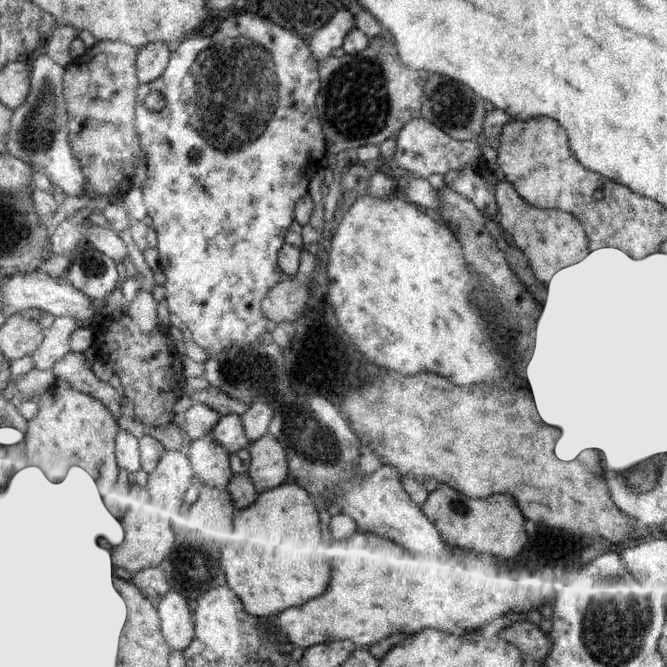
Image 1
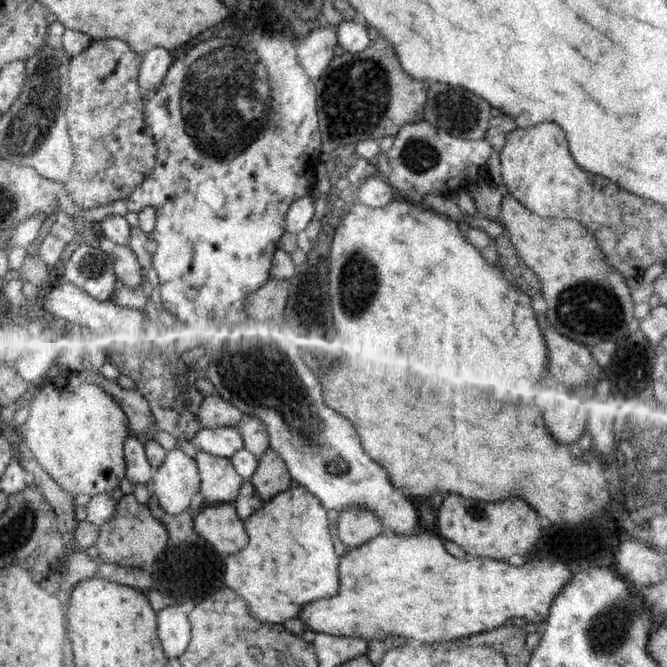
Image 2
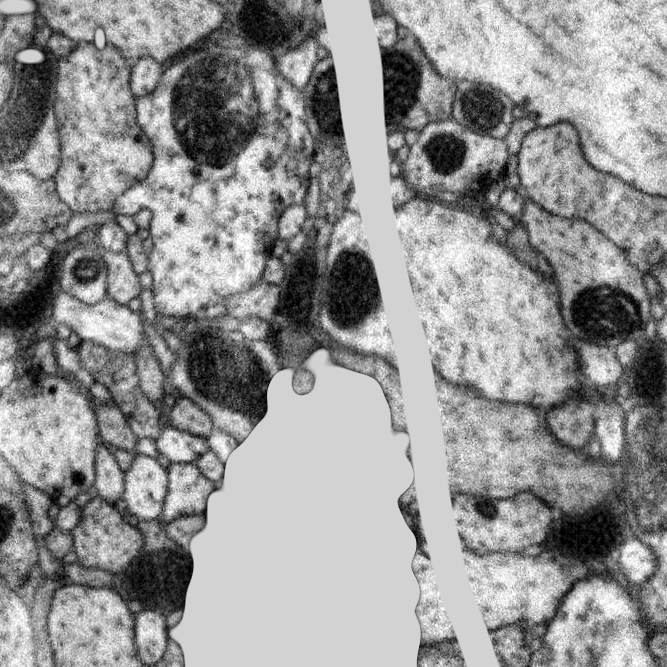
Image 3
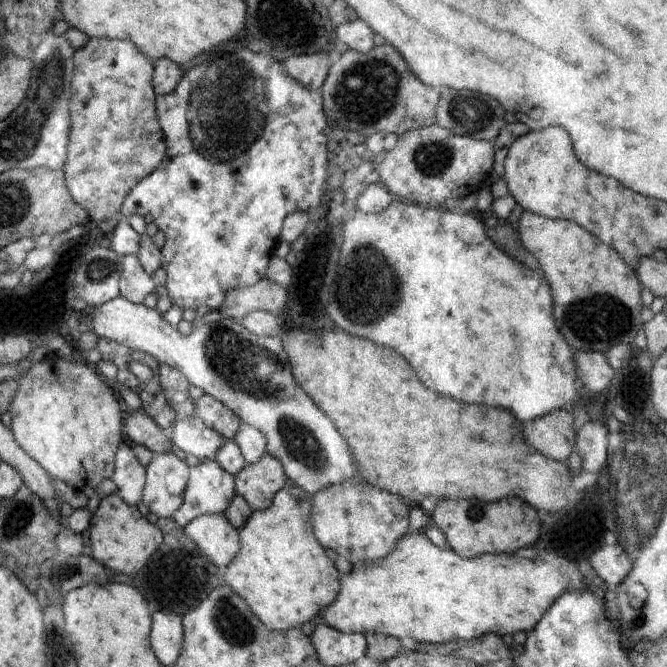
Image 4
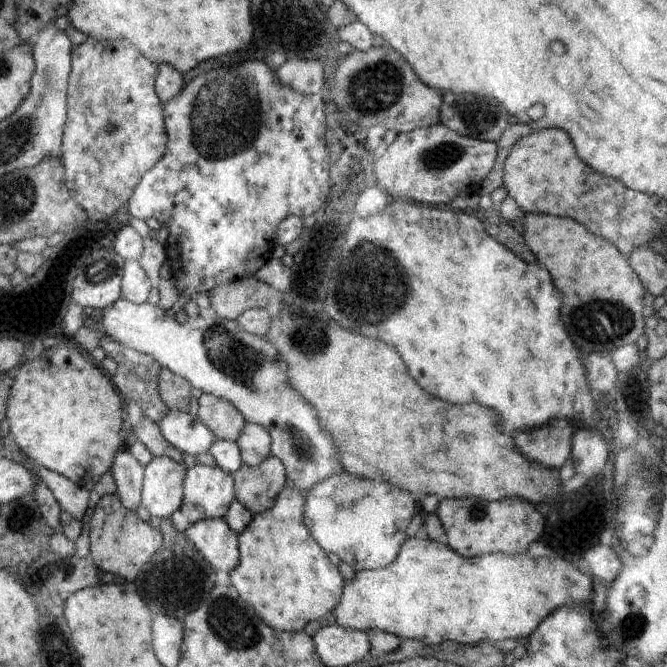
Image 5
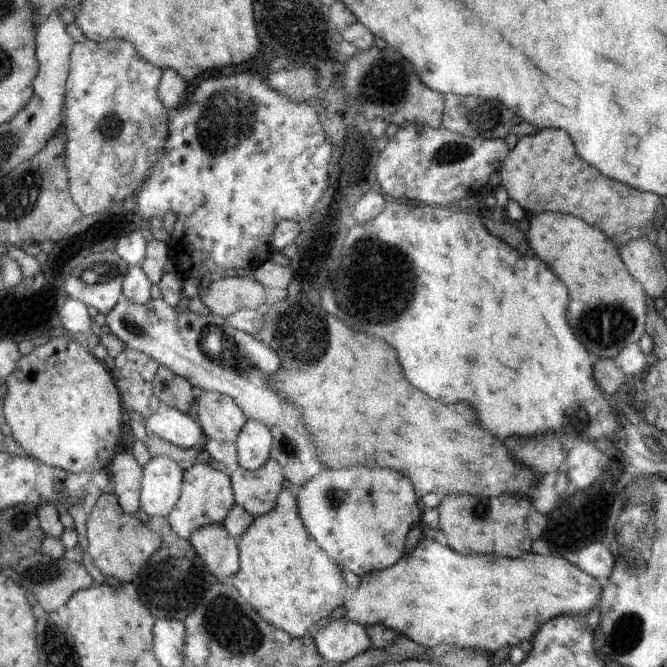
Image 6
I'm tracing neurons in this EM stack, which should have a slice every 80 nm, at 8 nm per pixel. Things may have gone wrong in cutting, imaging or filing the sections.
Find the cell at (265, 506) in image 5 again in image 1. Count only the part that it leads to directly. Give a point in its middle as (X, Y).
(269, 468)

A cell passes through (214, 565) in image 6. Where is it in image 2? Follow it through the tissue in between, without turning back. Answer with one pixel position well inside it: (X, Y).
(221, 525)

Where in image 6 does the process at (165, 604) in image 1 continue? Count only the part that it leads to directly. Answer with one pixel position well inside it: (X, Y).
(170, 635)

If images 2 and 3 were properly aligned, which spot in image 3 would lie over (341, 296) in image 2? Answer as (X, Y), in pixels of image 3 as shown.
(334, 299)

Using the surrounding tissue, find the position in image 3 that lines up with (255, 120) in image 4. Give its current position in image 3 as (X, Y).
(242, 123)

